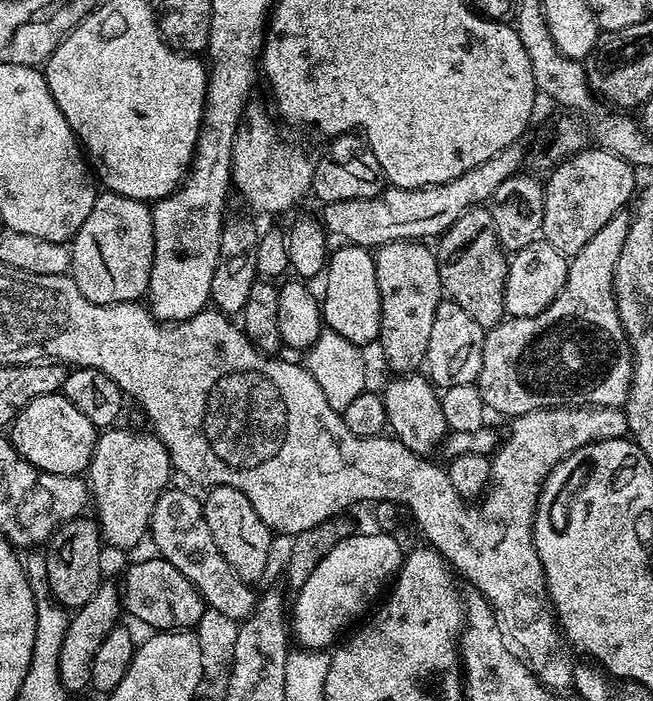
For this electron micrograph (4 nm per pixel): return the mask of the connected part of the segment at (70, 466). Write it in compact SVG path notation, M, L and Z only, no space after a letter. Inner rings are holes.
M63 394L34 398L10 425L10 439L16 453L39 472L80 476L92 461L98 430Z

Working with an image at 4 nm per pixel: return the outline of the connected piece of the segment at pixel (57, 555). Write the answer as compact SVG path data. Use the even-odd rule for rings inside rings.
M77 518L66 522L46 541L46 574L50 582L52 597L66 610L75 610L86 606L90 598L100 588L100 548L102 541L100 530L92 518Z

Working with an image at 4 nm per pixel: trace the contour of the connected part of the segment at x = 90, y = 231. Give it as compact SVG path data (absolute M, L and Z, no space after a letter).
M101 191L94 202L94 210L90 210L86 222L82 222L70 247L70 275L90 302L121 304L139 301L147 293L154 262L152 209L145 201Z

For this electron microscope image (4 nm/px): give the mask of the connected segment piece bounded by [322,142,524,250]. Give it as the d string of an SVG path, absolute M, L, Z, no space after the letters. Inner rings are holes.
M517 142L506 146L494 158L474 166L474 170L466 170L466 174L458 174L450 182L431 184L425 188L385 187L383 192L370 198L350 198L342 202L324 204L322 223L329 237L345 244L357 244L359 248L375 250L383 244L395 240L431 241L448 231L450 225L458 222L458 218L471 208L491 201L492 192L506 182L506 178L517 175L524 164L523 143Z

